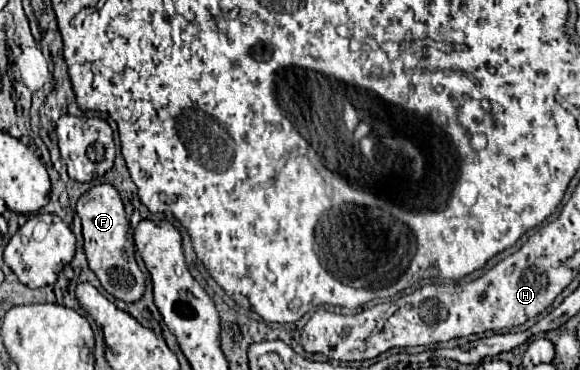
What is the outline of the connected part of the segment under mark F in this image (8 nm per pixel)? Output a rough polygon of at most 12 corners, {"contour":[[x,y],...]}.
{"contour":[[95,184],[77,200],[89,268],[117,300],[145,278],[119,192]]}

